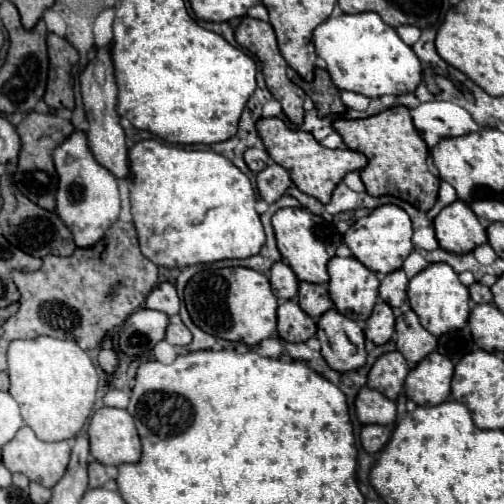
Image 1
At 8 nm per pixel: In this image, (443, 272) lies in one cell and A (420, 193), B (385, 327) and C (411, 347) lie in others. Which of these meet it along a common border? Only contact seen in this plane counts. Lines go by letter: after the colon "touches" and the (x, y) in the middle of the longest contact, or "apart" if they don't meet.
A: apart
B: apart
C: touches (422, 324)

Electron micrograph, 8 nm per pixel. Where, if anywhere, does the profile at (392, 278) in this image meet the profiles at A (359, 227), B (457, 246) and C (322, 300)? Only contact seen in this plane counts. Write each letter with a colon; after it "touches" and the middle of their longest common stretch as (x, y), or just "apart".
A: touches (391, 271)
B: apart
C: apart

